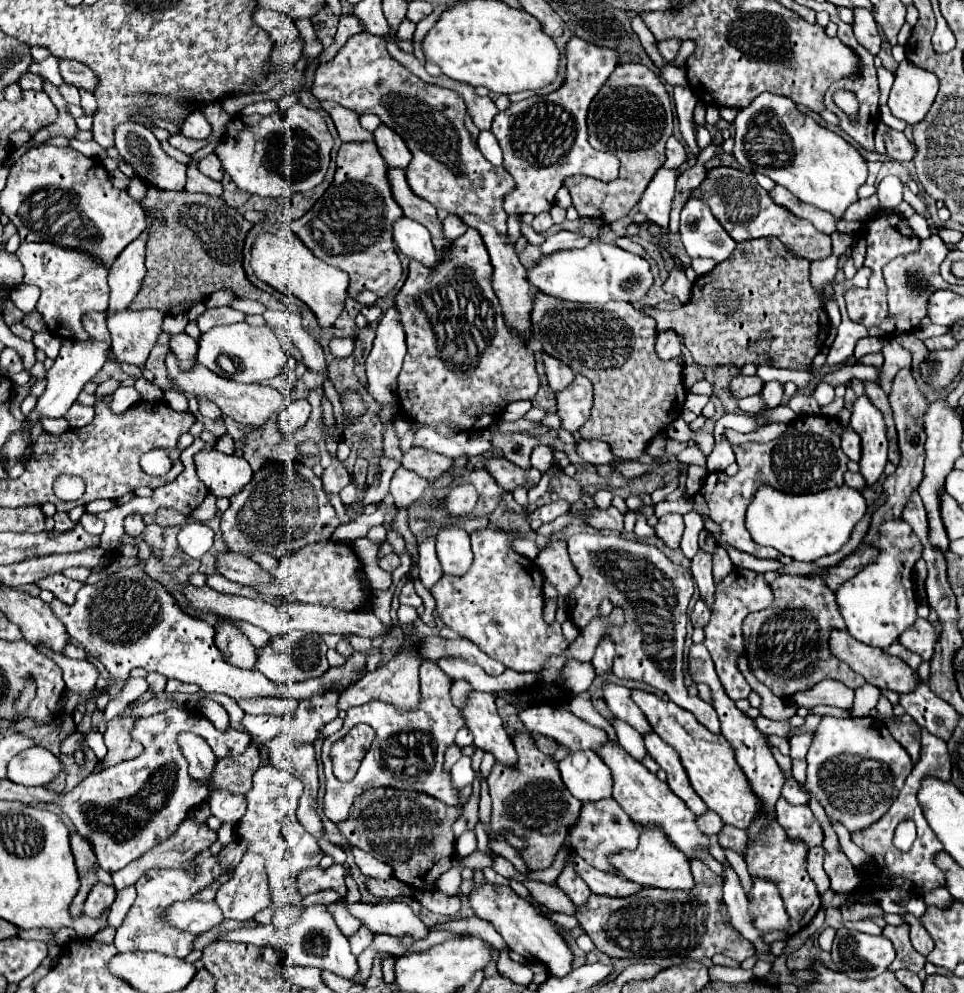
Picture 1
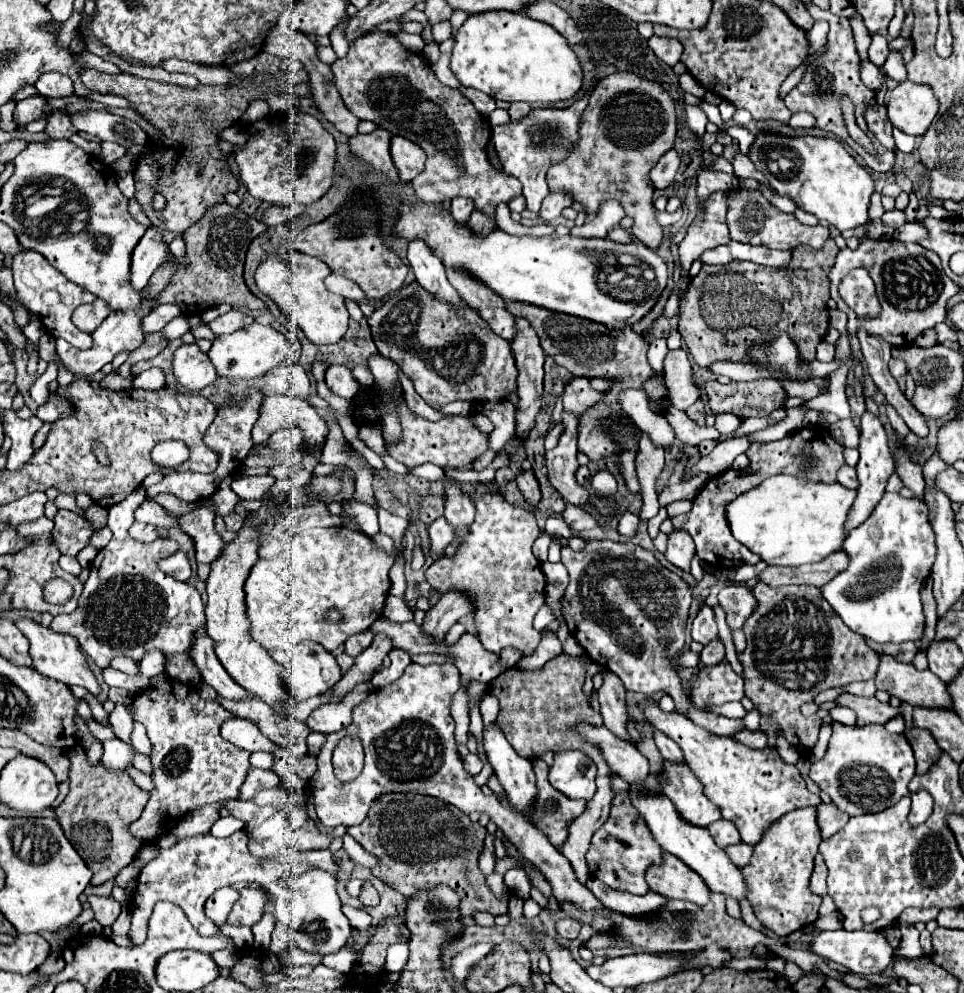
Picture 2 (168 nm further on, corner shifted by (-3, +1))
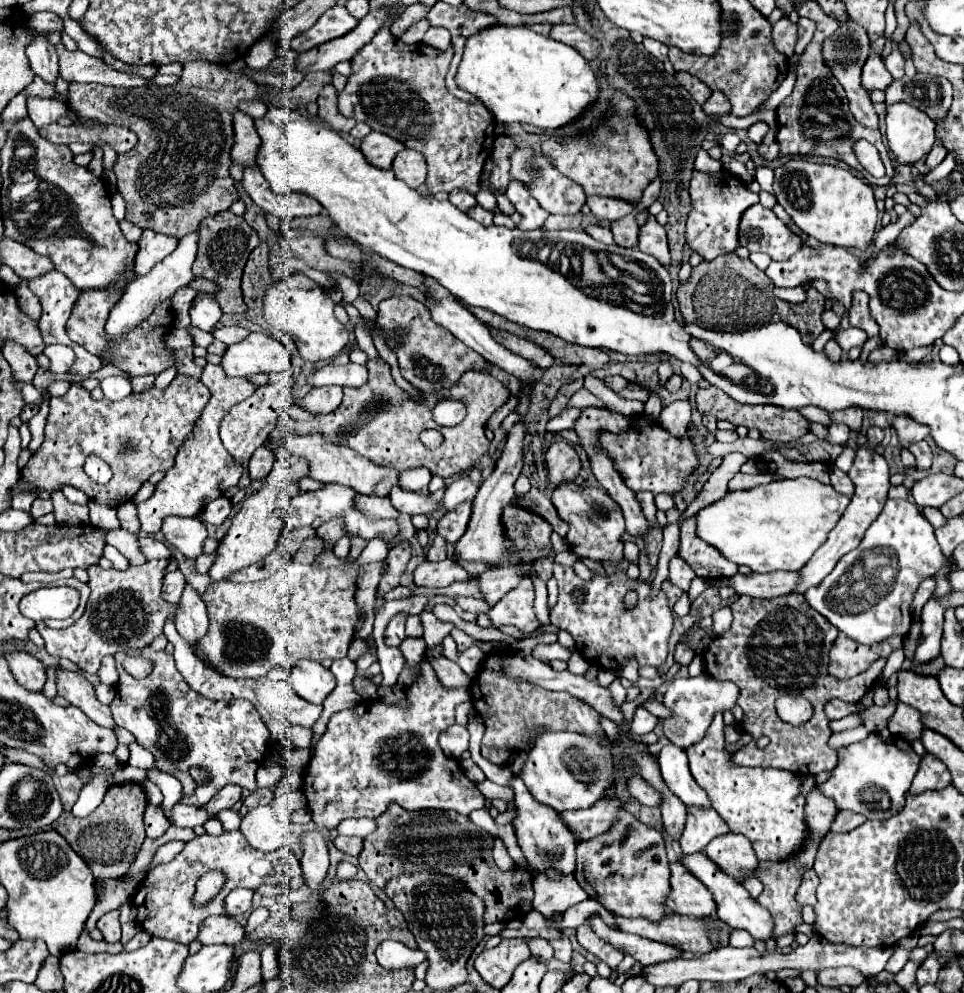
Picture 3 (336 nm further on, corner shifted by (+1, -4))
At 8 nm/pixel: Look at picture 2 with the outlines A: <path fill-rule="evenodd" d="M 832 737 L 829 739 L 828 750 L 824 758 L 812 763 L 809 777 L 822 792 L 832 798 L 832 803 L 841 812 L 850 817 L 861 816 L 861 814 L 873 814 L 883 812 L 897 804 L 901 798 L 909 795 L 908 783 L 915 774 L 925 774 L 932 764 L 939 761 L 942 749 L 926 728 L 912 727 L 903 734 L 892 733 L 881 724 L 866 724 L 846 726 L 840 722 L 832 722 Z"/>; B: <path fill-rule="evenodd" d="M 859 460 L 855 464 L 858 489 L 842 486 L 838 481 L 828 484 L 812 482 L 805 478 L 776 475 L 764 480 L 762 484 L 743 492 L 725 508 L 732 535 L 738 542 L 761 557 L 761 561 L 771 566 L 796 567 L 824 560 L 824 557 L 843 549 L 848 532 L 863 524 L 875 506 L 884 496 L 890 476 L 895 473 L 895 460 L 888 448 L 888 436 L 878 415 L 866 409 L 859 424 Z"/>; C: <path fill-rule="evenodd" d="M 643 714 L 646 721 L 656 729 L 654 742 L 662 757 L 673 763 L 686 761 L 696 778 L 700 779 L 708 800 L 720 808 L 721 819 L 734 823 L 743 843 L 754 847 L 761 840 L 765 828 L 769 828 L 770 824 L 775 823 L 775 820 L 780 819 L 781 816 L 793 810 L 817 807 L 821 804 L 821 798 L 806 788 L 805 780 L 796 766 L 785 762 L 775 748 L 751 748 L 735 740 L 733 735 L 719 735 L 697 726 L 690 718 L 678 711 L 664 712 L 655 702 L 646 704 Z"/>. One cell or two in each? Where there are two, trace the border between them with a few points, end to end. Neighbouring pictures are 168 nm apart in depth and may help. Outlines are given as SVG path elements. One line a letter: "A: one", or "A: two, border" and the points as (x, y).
A: two, border (904, 733), (903, 735), (909, 743), (914, 757), (915, 773)
B: two, border (857, 489), (844, 524), (844, 533), (846, 535)
C: two, border (656, 730), (663, 731), (678, 745), (684, 760)

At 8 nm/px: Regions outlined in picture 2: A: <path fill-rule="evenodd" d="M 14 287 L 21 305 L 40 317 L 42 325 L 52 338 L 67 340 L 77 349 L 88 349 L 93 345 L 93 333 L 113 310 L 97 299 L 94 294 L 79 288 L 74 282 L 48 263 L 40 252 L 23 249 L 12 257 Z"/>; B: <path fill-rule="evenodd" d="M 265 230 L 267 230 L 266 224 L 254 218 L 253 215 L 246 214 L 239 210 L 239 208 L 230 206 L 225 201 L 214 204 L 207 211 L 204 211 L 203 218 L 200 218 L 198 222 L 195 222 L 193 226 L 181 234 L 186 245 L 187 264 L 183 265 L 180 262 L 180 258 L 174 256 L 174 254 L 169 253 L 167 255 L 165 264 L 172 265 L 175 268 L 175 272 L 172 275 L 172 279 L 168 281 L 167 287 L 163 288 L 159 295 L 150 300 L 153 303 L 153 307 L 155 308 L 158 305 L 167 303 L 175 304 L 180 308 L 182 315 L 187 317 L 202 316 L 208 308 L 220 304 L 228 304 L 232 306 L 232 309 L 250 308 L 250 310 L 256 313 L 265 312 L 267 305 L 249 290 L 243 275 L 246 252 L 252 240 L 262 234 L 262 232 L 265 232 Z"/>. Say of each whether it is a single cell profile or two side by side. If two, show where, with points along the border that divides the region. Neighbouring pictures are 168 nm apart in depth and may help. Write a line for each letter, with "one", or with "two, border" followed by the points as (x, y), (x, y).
A: two, border (96, 298), (91, 303), (81, 304), (71, 315), (73, 323), (91, 336)
B: one

